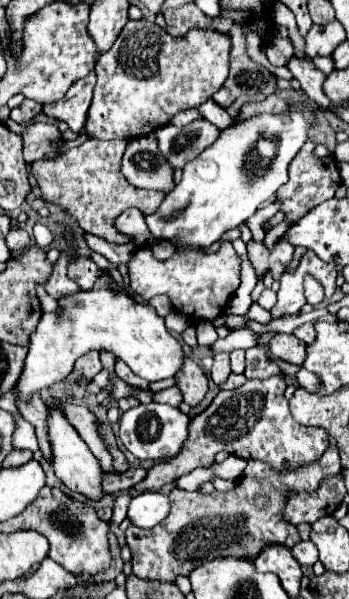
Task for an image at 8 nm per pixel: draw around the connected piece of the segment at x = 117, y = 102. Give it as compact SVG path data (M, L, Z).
M128 20L114 46L98 58L98 82L94 86L94 98L88 110L88 122L84 124L84 132L96 140L132 140L156 132L160 126L170 124L170 120L180 110L196 108L220 90L220 86L228 78L230 48L232 44L228 34L222 34L218 30L192 28L186 36L176 38L160 26L156 26L154 22Z

